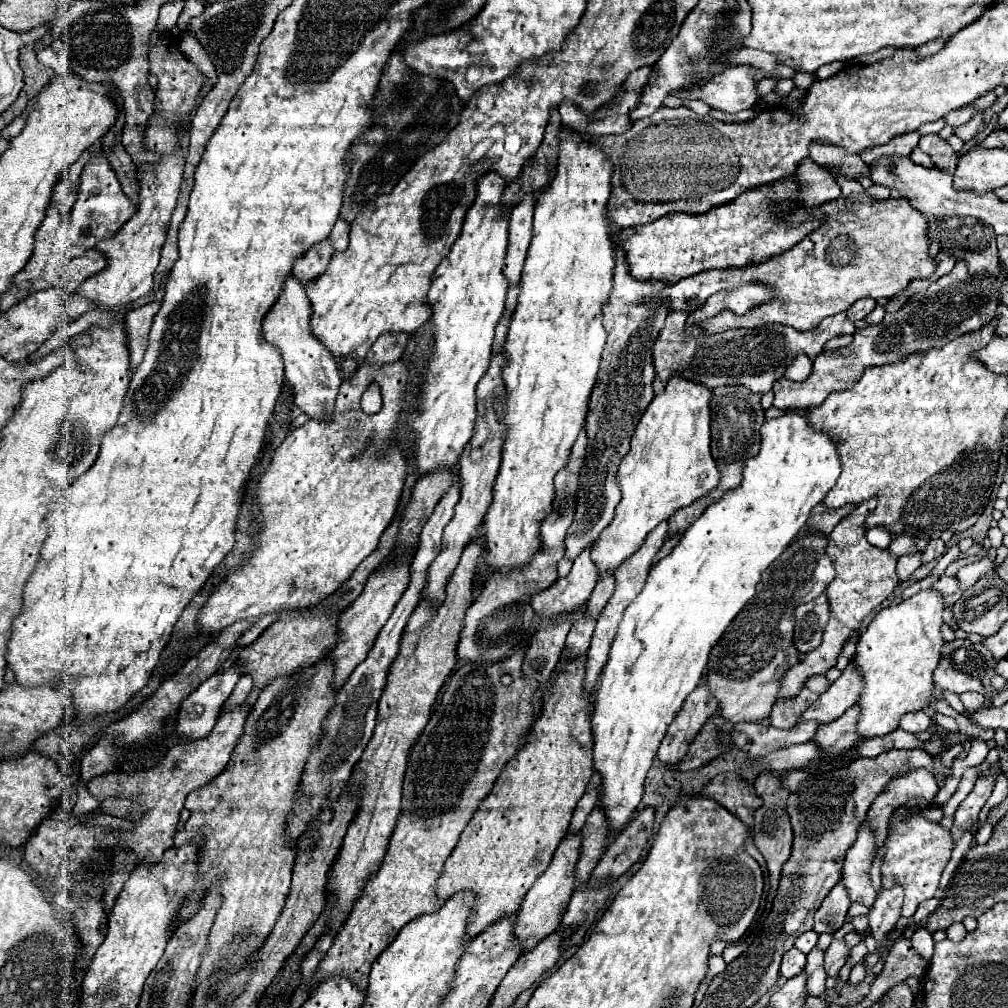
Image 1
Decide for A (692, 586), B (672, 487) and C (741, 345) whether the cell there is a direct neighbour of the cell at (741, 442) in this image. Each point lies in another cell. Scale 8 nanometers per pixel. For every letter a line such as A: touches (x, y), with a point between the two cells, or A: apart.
A: touches (737, 484)
B: touches (712, 458)
C: touches (739, 385)

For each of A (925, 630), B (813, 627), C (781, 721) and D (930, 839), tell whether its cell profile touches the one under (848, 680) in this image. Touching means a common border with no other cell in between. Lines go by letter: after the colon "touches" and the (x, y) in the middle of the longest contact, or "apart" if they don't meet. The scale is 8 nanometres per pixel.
A: touches (863, 679)
B: apart
C: touches (808, 707)
D: apart

